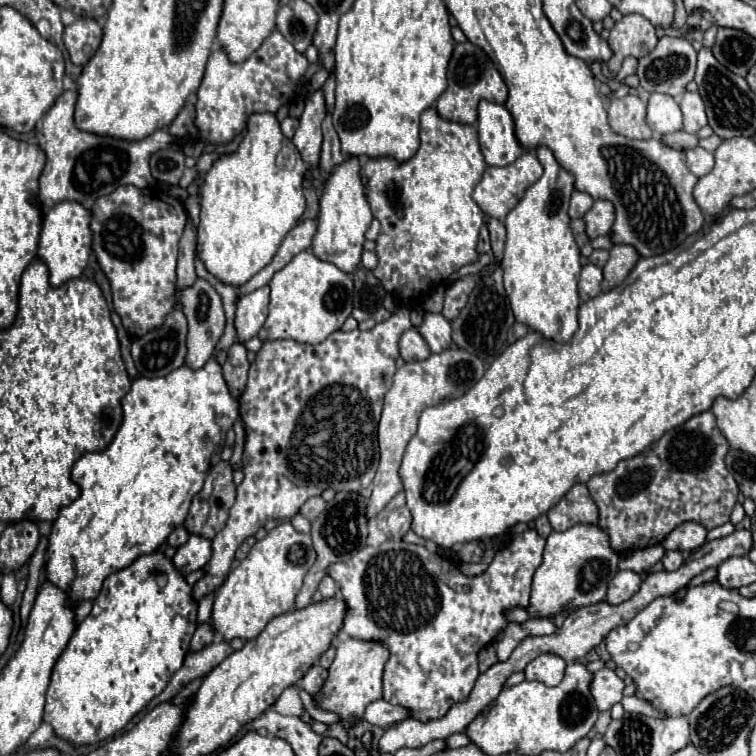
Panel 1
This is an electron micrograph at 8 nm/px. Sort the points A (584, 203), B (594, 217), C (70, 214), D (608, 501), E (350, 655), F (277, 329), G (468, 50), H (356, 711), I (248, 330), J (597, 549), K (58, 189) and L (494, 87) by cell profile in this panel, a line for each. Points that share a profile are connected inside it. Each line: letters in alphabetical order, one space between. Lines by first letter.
A
B
C
D
E H
F
G L
I
J
K

